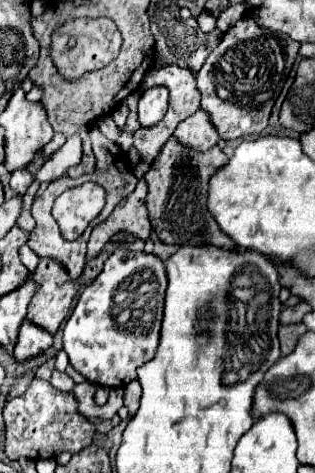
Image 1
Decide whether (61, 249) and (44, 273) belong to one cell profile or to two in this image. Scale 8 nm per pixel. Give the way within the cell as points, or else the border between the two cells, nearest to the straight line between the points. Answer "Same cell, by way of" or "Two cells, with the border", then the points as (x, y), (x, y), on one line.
Two cells, with the border (40, 258), (51, 257), (55, 260), (58, 260), (69, 271), (71, 278), (74, 279), (77, 279), (83, 273), (83, 268), (85, 267), (86, 261)

